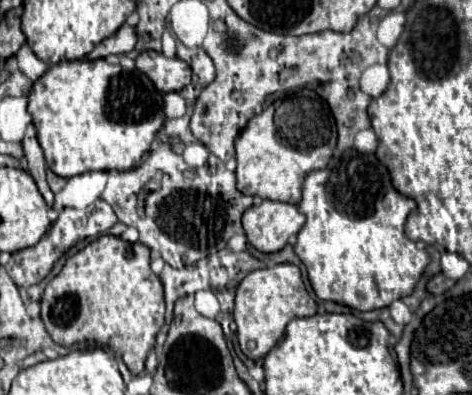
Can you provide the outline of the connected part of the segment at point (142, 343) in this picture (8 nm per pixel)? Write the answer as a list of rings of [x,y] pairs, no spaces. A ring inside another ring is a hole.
[[[102,235],[86,245],[76,255],[68,257],[62,271],[46,285],[42,295],[42,321],[52,341],[70,347],[80,341],[102,343],[118,357],[124,359],[126,367],[138,375],[144,371],[148,351],[154,347],[156,333],[164,325],[164,289],[160,279],[150,271],[150,251],[142,243],[128,243],[114,235]]]

